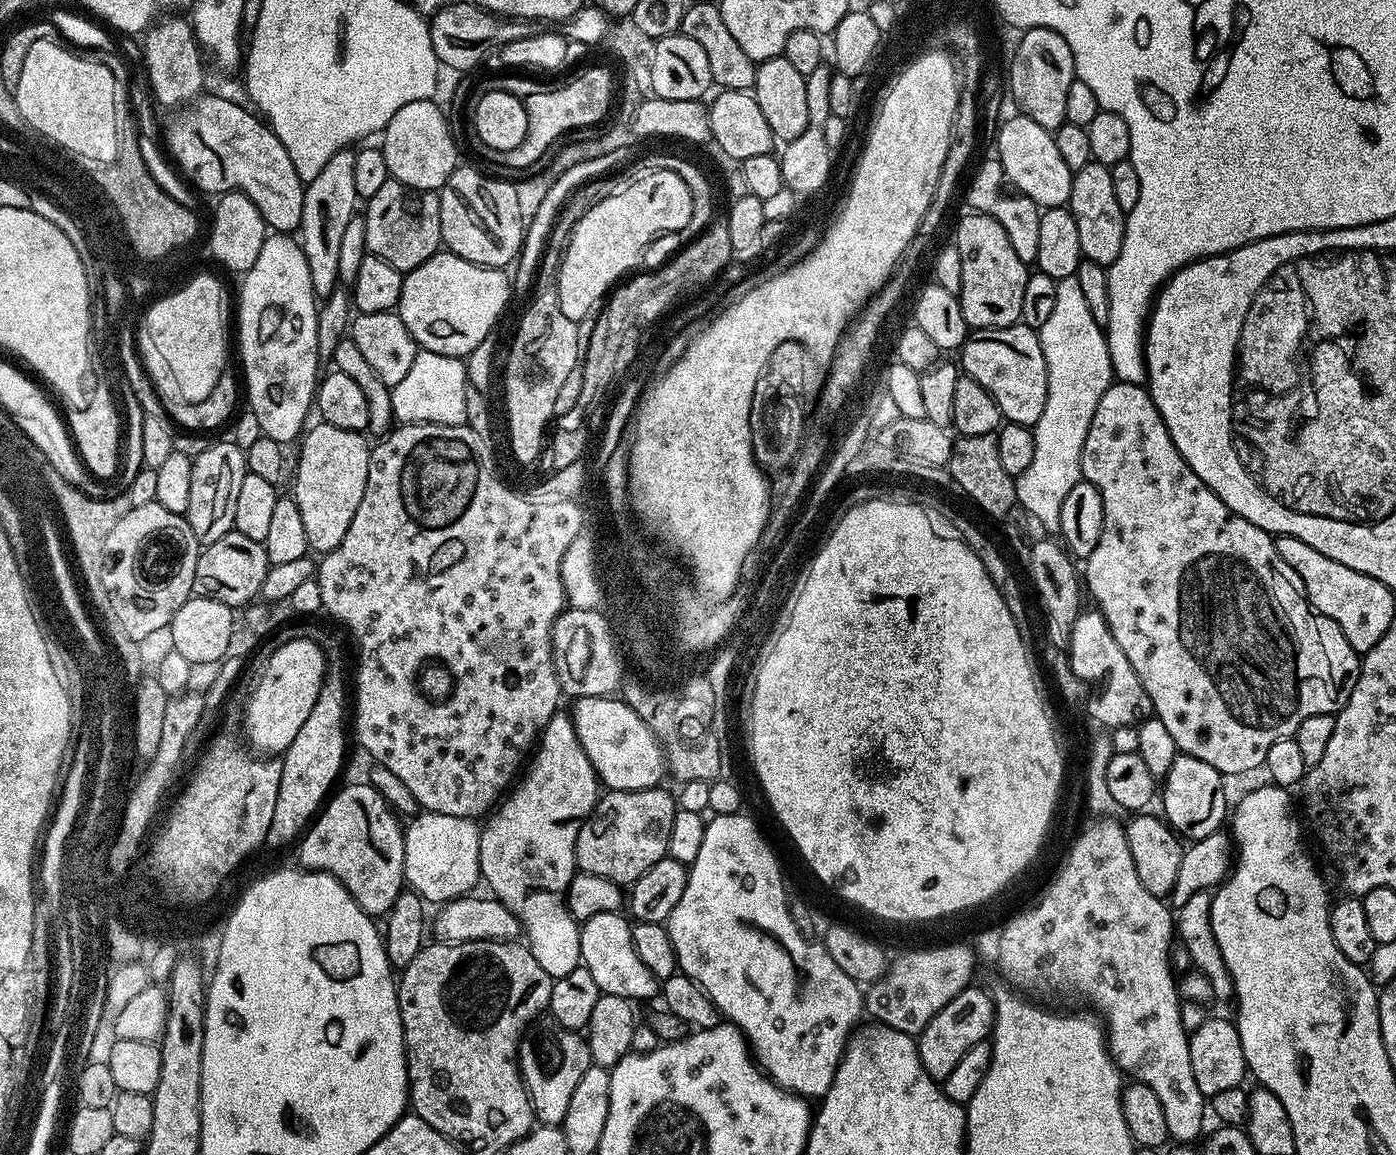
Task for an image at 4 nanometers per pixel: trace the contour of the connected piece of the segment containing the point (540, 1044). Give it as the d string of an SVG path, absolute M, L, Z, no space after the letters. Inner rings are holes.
M536 1022L525 1031L521 1041L518 1059L520 1077L528 1091L535 1119L544 1126L563 1125L574 1086L582 1079L582 1074L593 1067L588 1041L580 1032L571 1032L555 1022Z

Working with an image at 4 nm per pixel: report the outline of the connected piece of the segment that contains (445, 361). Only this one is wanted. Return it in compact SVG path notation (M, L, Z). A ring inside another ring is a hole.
M417 351L406 378L402 378L402 382L391 385L392 415L395 423L397 425L441 424L447 428L468 424L466 404L468 386L468 370L461 357Z

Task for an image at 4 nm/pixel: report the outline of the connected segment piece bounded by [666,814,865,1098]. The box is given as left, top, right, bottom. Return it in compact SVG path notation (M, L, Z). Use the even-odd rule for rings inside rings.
M713 815L704 825L704 837L702 847L698 850L698 858L694 858L694 862L688 868L686 890L682 890L682 898L678 898L678 906L674 906L674 910L666 921L670 942L674 946L676 955L676 967L708 995L710 1002L714 1002L714 1006L727 1023L734 1025L744 1033L744 1039L748 1041L756 1063L760 1065L768 1079L773 1080L778 1087L784 1088L787 1092L795 1092L798 1096L822 1098L834 1082L834 1074L838 1070L841 1058L844 1057L848 1037L861 1023L860 1012L862 1016L865 1011L862 988L850 978L850 974L846 974L846 970L838 967L838 962L834 962L834 958L830 958L823 943L802 938L788 909L790 892L784 889L784 876L780 873L780 864L776 861L776 856L772 853L767 838L760 833L759 826L750 817L744 815Z

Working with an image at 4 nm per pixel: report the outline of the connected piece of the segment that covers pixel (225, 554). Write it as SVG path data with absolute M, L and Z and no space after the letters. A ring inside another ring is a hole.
M233 530L218 538L218 542L203 545L198 566L194 566L192 591L197 596L214 598L234 610L240 610L260 596L262 582L266 582L269 567L263 543Z

